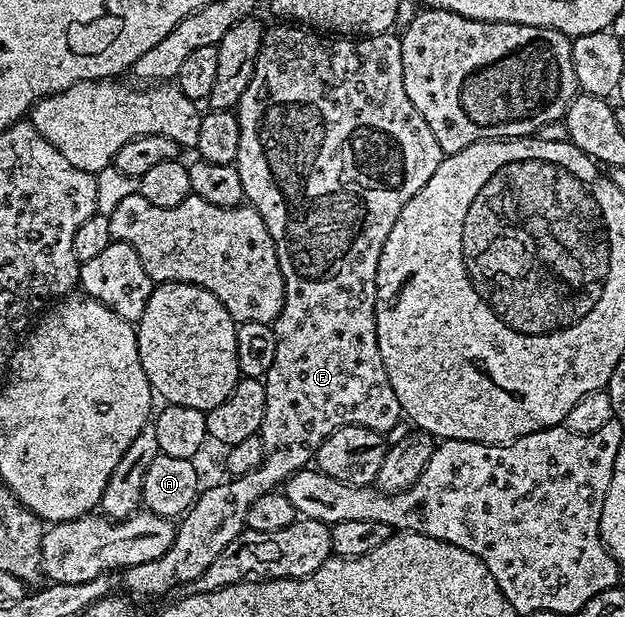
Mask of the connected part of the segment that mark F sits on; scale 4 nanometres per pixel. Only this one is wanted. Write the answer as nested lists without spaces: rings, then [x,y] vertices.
[[[277,22],[273,29],[266,31],[261,37],[261,49],[259,50],[259,58],[255,66],[255,74],[251,78],[251,82],[247,86],[247,90],[243,90],[243,98],[238,102],[235,109],[237,113],[237,121],[239,122],[239,154],[237,155],[237,169],[239,170],[239,182],[243,182],[243,190],[245,191],[245,200],[254,208],[255,211],[263,218],[263,222],[267,222],[267,230],[271,234],[271,238],[275,242],[275,250],[279,254],[279,270],[283,274],[283,286],[285,287],[285,301],[283,302],[283,310],[277,315],[276,320],[273,321],[272,326],[277,335],[277,345],[275,346],[275,362],[271,362],[271,370],[267,370],[267,374],[263,378],[265,381],[265,393],[267,394],[267,410],[263,414],[263,422],[261,423],[260,438],[261,446],[265,450],[265,458],[255,470],[251,470],[242,476],[234,476],[226,479],[226,484],[217,484],[214,488],[209,488],[200,493],[197,499],[193,501],[193,505],[189,507],[189,511],[184,516],[180,517],[177,524],[177,533],[171,542],[171,546],[167,550],[167,554],[163,554],[163,558],[155,558],[155,562],[143,562],[136,564],[130,568],[124,569],[123,576],[125,576],[124,591],[130,597],[133,596],[161,596],[164,592],[169,592],[172,588],[177,588],[180,584],[185,586],[192,585],[195,578],[199,578],[199,574],[203,574],[203,570],[207,570],[207,566],[211,566],[211,562],[215,562],[215,558],[219,558],[219,553],[223,551],[223,546],[227,546],[227,542],[231,542],[231,538],[235,538],[240,532],[244,532],[245,519],[247,518],[247,510],[251,506],[251,502],[255,502],[255,498],[260,498],[263,494],[280,489],[284,485],[285,479],[291,474],[295,474],[300,468],[306,467],[316,457],[319,446],[330,436],[335,430],[339,430],[343,426],[351,426],[352,424],[362,424],[367,430],[375,430],[376,432],[387,434],[395,426],[395,422],[399,422],[403,418],[401,407],[399,406],[399,398],[395,398],[395,390],[391,390],[391,382],[387,378],[387,370],[383,366],[383,358],[379,354],[379,342],[377,341],[377,267],[379,266],[379,254],[383,254],[383,242],[387,242],[387,234],[391,234],[391,226],[395,226],[395,218],[399,218],[399,214],[403,210],[403,206],[407,202],[411,202],[411,198],[415,194],[419,194],[419,190],[427,182],[427,178],[431,178],[431,174],[435,174],[435,170],[440,166],[443,159],[443,153],[439,142],[435,142],[435,134],[431,134],[431,126],[427,126],[427,122],[423,122],[423,114],[419,114],[419,110],[415,110],[415,106],[411,106],[411,98],[407,98],[407,86],[403,86],[403,54],[401,53],[401,38],[400,35],[394,34],[392,31],[381,32],[378,36],[363,36],[360,38],[334,38],[329,34],[322,34],[317,30],[310,30],[304,26],[294,26],[289,22]]]

